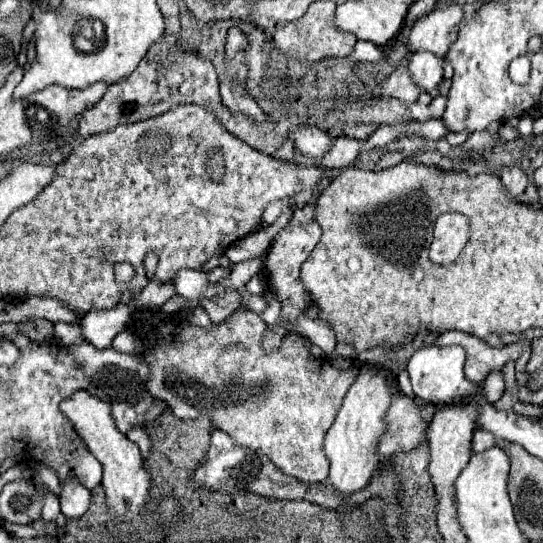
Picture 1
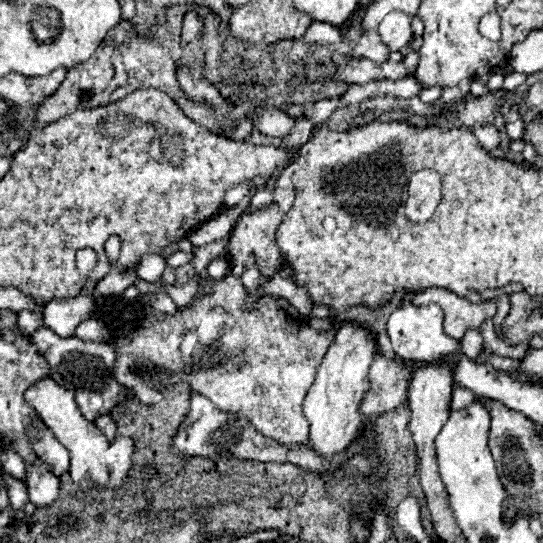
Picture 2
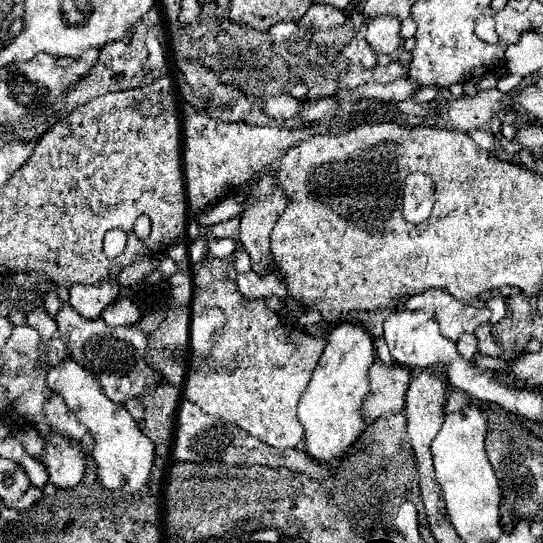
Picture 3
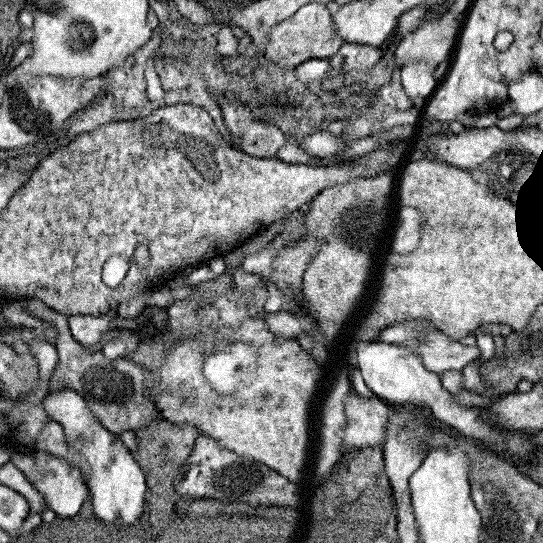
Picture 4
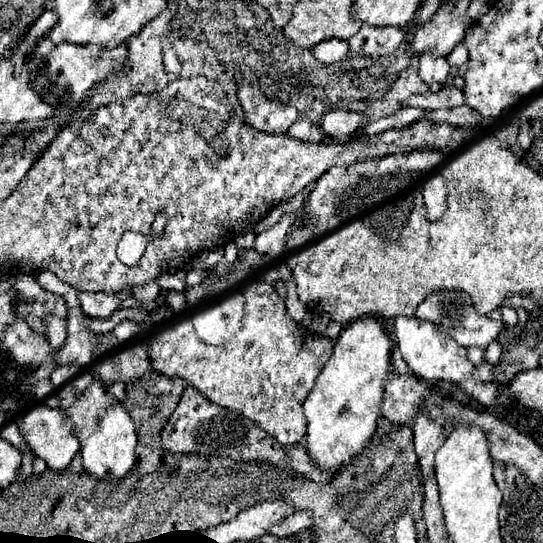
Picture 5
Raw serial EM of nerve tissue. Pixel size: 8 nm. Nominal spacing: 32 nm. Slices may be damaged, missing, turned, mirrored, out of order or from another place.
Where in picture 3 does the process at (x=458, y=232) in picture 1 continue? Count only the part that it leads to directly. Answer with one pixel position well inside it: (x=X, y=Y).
(x=419, y=190)

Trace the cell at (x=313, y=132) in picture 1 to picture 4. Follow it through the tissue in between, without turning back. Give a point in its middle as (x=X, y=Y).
(x=325, y=145)

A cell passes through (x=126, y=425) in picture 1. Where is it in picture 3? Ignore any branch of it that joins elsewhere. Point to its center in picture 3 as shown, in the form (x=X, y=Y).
(x=116, y=356)

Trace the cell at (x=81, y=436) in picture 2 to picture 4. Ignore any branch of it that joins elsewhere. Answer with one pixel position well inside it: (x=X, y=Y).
(x=118, y=485)

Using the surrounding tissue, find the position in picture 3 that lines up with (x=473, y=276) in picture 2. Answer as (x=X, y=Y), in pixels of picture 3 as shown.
(x=470, y=279)

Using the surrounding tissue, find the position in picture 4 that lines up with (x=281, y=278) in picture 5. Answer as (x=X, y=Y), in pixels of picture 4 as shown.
(x=303, y=328)

